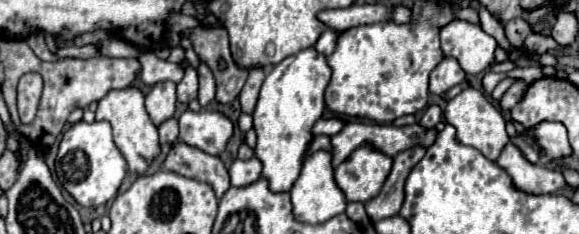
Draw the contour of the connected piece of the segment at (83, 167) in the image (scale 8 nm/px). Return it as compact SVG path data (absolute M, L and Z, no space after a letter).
M81 120L63 134L55 160L55 170L59 182L75 198L75 202L89 208L89 206L101 206L111 198L115 198L127 174L127 162L113 142L109 122L87 124Z

